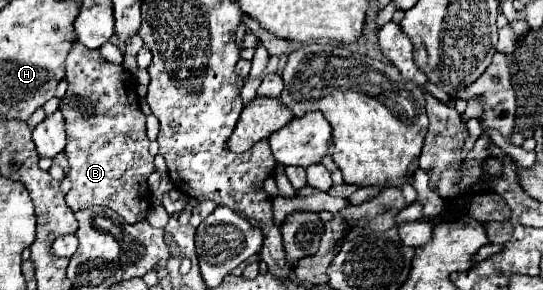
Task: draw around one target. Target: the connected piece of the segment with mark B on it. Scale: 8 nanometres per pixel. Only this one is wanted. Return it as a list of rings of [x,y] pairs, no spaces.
[[[76,42],[66,58],[66,80],[68,92],[60,100],[60,112],[66,120],[68,134],[64,154],[72,166],[68,172],[68,178],[72,180],[72,190],[66,194],[68,206],[74,212],[90,206],[106,206],[120,214],[128,224],[144,220],[150,210],[148,176],[154,172],[154,158],[148,152],[150,140],[146,136],[146,116],[140,110],[138,94],[132,84],[132,72],[124,66],[110,64],[98,50],[90,50]]]

